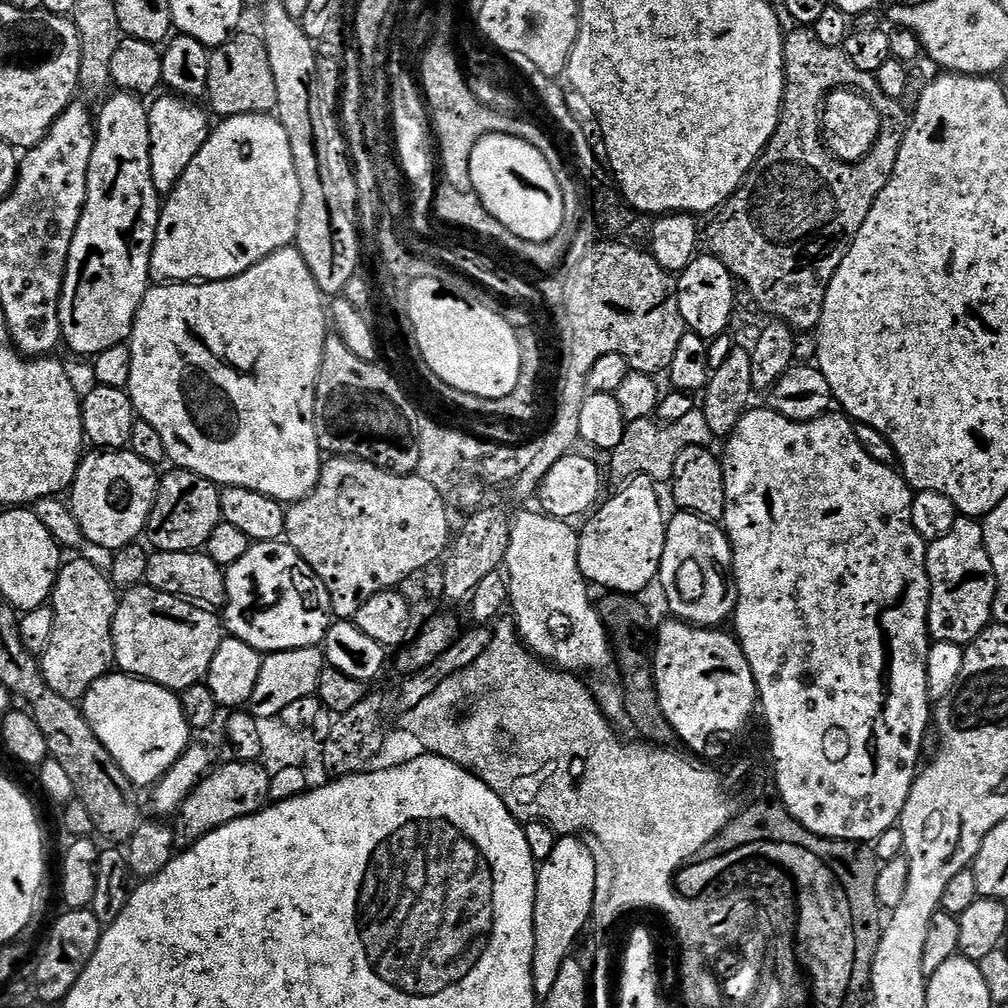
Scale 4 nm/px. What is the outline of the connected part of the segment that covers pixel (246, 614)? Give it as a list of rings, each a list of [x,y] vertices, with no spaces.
[[[283,539],[253,543],[238,562],[228,567],[224,577],[228,600],[222,609],[222,623],[229,637],[246,642],[261,654],[323,645],[324,635],[334,623],[332,599],[326,586],[322,586],[322,578]]]

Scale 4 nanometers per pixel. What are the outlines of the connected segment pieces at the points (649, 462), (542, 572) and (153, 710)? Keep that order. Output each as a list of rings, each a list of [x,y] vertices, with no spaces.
[[[693,410],[690,414],[684,415],[682,419],[673,424],[662,424],[655,419],[634,421],[629,423],[622,434],[622,442],[618,442],[618,446],[612,449],[608,468],[606,464],[606,476],[612,479],[612,488],[619,490],[624,487],[628,481],[634,479],[635,476],[649,476],[651,480],[657,482],[671,481],[674,474],[674,462],[678,462],[678,454],[682,454],[682,450],[686,450],[686,446],[702,446],[709,447],[713,443],[714,437],[710,432],[709,423],[700,410]]]
[[[539,510],[524,512],[511,521],[509,550],[503,567],[508,574],[510,612],[520,629],[520,638],[541,660],[564,669],[565,672],[596,672],[599,668],[611,669],[614,664],[614,644],[608,641],[606,627],[600,609],[588,597],[590,591],[578,564],[580,537],[577,529],[566,520],[555,520]]]
[[[127,674],[103,676],[85,694],[82,711],[98,742],[110,750],[122,774],[126,774],[137,789],[155,786],[190,747],[190,729],[182,714],[179,695],[148,680]]]

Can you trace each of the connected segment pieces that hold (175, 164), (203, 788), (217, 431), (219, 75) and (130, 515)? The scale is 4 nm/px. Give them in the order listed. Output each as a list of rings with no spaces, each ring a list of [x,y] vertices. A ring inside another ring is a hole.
[[[167,94],[168,96],[157,95],[156,101],[151,101],[148,109],[148,129],[150,130],[150,178],[154,182],[156,191],[161,194],[167,194],[174,190],[176,183],[182,178],[182,174],[186,174],[186,166],[190,166],[190,162],[194,162],[194,154],[198,154],[198,150],[202,150],[202,146],[206,142],[210,131],[210,123],[208,124],[209,113],[203,107],[199,108],[199,103],[193,102],[191,99],[175,94]]]
[[[233,759],[231,763],[224,764],[221,768],[220,765],[213,767],[212,771],[200,781],[199,786],[189,794],[186,802],[182,802],[179,812],[175,813],[174,821],[176,820],[176,824],[174,823],[174,831],[176,833],[177,849],[189,848],[191,844],[196,844],[202,838],[206,838],[206,834],[210,834],[238,818],[246,818],[247,816],[252,816],[255,812],[261,812],[269,803],[269,769],[264,769],[263,763],[250,760]]]
[[[294,246],[270,254],[262,262],[250,266],[250,270],[229,280],[160,282],[149,287],[134,318],[130,337],[130,382],[126,391],[137,417],[150,422],[150,426],[158,430],[162,443],[166,445],[168,460],[175,467],[185,468],[202,478],[213,480],[218,486],[258,490],[258,494],[266,494],[291,506],[311,496],[320,477],[322,453],[316,433],[316,383],[322,366],[322,350],[329,334],[330,312],[326,307],[326,297],[318,282],[314,282],[314,276],[310,274],[302,254]]]
[[[237,31],[225,44],[220,44],[210,52],[206,101],[209,104],[207,107],[213,113],[216,111],[220,118],[267,116],[276,110],[278,93],[274,87],[274,74],[270,71],[270,54],[266,54],[264,37],[255,31],[244,31]]]
[[[92,450],[80,461],[80,469],[70,489],[70,509],[83,539],[89,544],[97,544],[111,550],[127,544],[135,544],[145,535],[150,510],[156,501],[156,492],[160,488],[160,476],[157,465],[138,458],[131,450]]]

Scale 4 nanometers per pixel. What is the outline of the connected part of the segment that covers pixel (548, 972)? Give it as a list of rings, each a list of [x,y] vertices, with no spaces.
[[[568,834],[563,838],[557,839],[556,845],[554,846],[554,854],[550,854],[550,858],[539,865],[536,873],[536,901],[534,902],[534,938],[536,939],[536,945],[534,946],[532,977],[534,978],[534,990],[536,991],[537,997],[540,998],[548,996],[550,994],[550,990],[554,990],[554,981],[558,978],[558,970],[562,970],[562,962],[566,962],[573,955],[574,949],[577,947],[576,939],[583,934],[584,927],[587,926],[588,920],[590,924],[590,921],[594,916],[594,903],[592,904],[592,899],[596,896],[596,860],[592,857],[591,850],[588,849],[580,840],[583,839],[577,838],[572,834]]]

